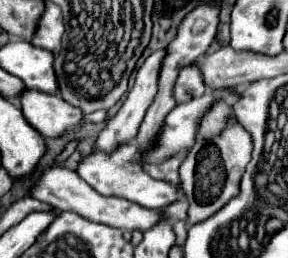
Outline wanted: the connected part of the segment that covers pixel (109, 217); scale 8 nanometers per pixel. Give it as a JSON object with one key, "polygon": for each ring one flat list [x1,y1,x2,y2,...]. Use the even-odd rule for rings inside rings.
{"polygon":[[56,165,44,169,38,183,30,189,30,197,38,199,42,203,48,203,60,211,76,211,78,215,86,215,86,219,90,219,94,223,104,223,110,227,126,227,128,231,132,231,132,229,146,231,150,227,150,223,156,223,156,219,158,219,158,211,138,207,136,203,122,199,122,197,102,197,88,183,84,183,84,179,76,171,70,171,66,167,56,167]]}

